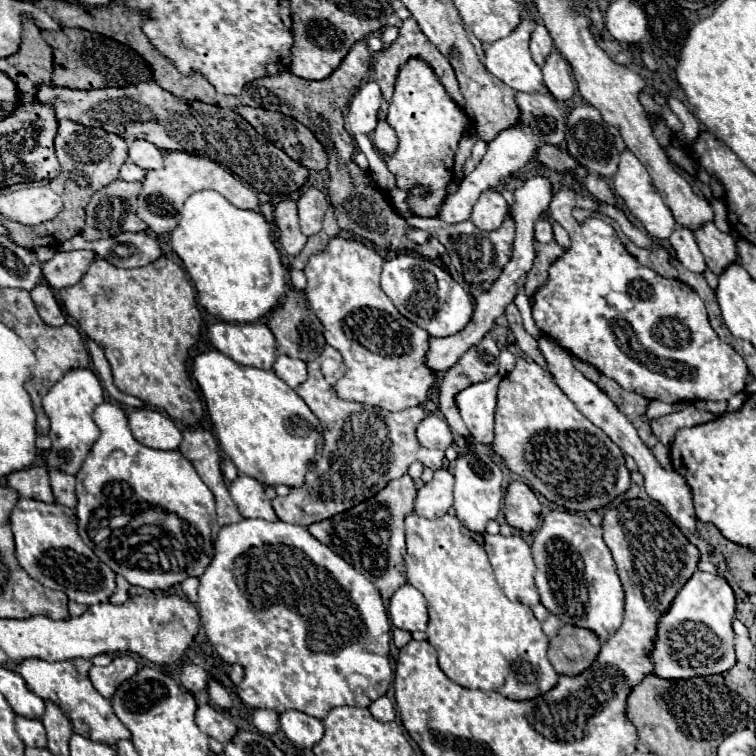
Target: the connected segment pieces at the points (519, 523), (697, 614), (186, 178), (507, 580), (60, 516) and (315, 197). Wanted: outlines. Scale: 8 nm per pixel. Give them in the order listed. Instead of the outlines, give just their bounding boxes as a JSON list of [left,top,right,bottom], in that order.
[[504,482,542,534],[652,572,736,680],[136,152,258,234],[484,534,540,606],[10,498,116,606],[298,188,328,236]]

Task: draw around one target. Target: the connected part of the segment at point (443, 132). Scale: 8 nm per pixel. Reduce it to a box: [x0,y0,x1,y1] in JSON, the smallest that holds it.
[384,58,472,216]

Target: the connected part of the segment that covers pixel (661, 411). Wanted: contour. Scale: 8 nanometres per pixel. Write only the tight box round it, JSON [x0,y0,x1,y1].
[648,400,684,418]

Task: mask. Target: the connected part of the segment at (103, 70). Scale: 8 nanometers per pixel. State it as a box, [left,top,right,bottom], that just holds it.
[42,28,152,90]

